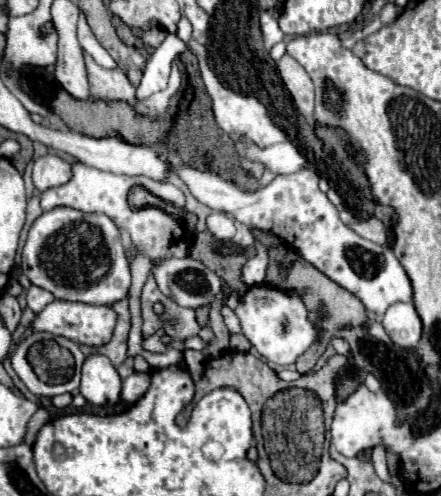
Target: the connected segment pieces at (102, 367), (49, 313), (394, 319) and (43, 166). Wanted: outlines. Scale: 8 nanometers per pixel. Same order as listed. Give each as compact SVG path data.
M104 354L86 356L82 366L80 392L88 402L96 406L116 404L120 400L120 388L122 380Z
M54 300L36 316L36 322L32 324L32 328L36 332L50 332L54 336L70 338L78 344L102 346L112 338L114 324L116 324L116 312L110 306L92 306L92 304L82 304L82 302Z
M410 302L392 304L382 318L382 326L390 340L400 348L412 348L422 338L422 320Z
M46 154L38 160L34 160L32 180L34 186L44 192L54 186L62 186L72 178L72 164L58 154Z

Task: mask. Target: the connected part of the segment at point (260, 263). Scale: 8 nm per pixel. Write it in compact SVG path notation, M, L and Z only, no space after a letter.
M260 244L256 258L246 260L246 264L244 264L244 268L242 268L244 282L246 282L248 286L254 286L254 284L264 282L266 266L268 266L268 248L264 248L264 246Z

